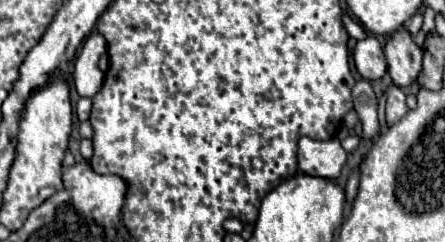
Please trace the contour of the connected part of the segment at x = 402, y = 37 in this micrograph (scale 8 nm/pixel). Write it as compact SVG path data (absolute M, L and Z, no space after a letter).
M401 28L397 30L385 44L387 56L387 72L395 86L409 86L417 80L421 72L421 58L423 50L413 42L411 34Z

